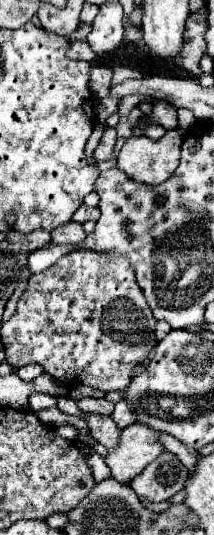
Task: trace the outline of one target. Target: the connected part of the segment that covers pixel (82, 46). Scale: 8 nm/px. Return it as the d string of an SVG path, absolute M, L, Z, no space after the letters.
M75 39L69 42L67 57L92 63L96 59L96 54L91 50L87 39Z

